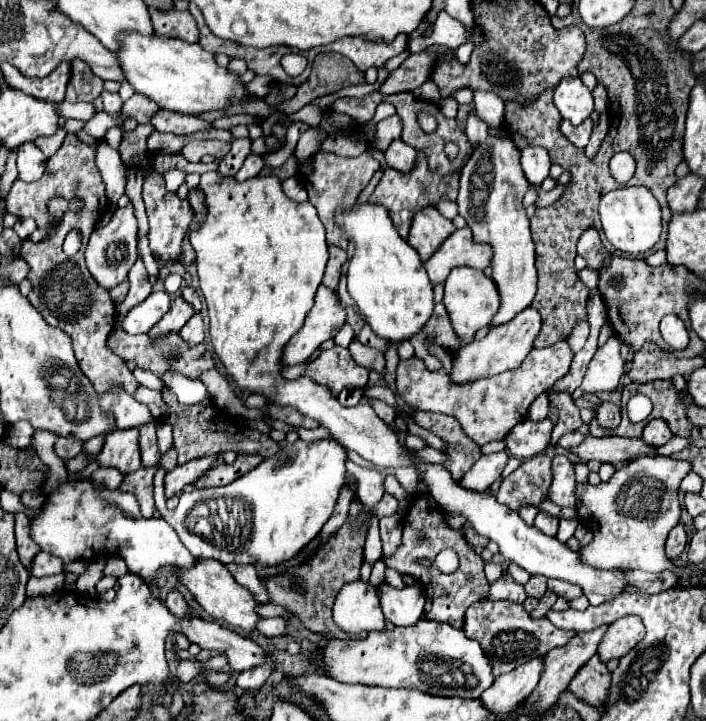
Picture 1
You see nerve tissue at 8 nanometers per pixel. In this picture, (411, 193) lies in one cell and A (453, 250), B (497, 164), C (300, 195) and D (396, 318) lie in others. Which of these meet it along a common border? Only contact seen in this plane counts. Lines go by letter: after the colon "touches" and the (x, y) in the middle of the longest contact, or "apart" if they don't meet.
A: apart
B: touches (459, 185)
C: apart
D: touches (390, 217)

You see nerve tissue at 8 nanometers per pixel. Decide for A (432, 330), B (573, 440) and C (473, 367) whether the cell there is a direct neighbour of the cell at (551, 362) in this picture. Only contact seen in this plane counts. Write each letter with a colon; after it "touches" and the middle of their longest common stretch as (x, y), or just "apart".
A: touches (438, 345)
B: apart
C: touches (487, 375)

